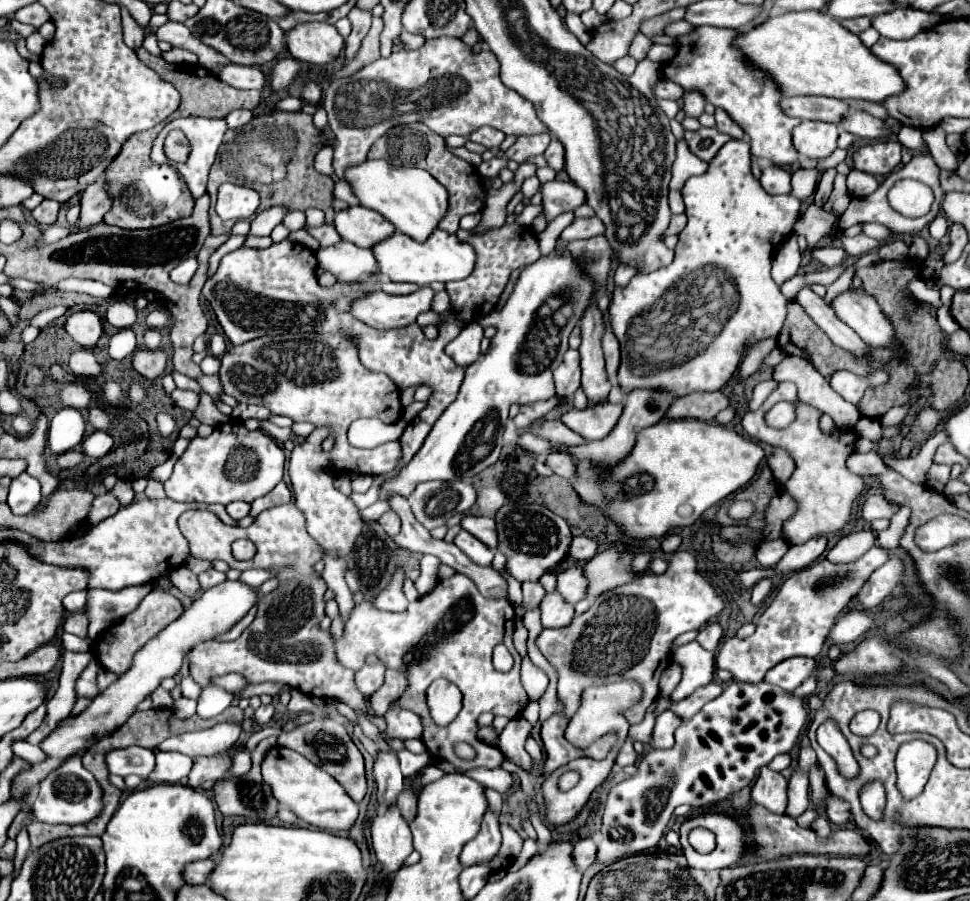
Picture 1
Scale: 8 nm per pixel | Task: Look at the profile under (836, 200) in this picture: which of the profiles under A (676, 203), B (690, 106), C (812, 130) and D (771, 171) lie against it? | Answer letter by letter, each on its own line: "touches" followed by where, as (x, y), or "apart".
A: apart
B: apart
C: apart
D: apart

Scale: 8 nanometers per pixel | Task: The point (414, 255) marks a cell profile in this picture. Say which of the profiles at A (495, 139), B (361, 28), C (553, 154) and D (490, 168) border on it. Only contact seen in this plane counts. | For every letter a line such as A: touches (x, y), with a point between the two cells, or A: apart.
A: apart
B: apart
C: apart
D: apart

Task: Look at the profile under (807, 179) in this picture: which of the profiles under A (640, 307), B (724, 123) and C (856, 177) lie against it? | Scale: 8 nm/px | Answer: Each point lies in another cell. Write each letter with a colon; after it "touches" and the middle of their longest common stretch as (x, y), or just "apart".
A: touches (796, 198)
B: apart
C: apart

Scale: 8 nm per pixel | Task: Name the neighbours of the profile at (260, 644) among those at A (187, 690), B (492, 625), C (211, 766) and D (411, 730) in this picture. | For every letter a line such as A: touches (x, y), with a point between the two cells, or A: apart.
A: touches (195, 682)
B: touches (339, 660)
C: apart
D: touches (385, 723)

